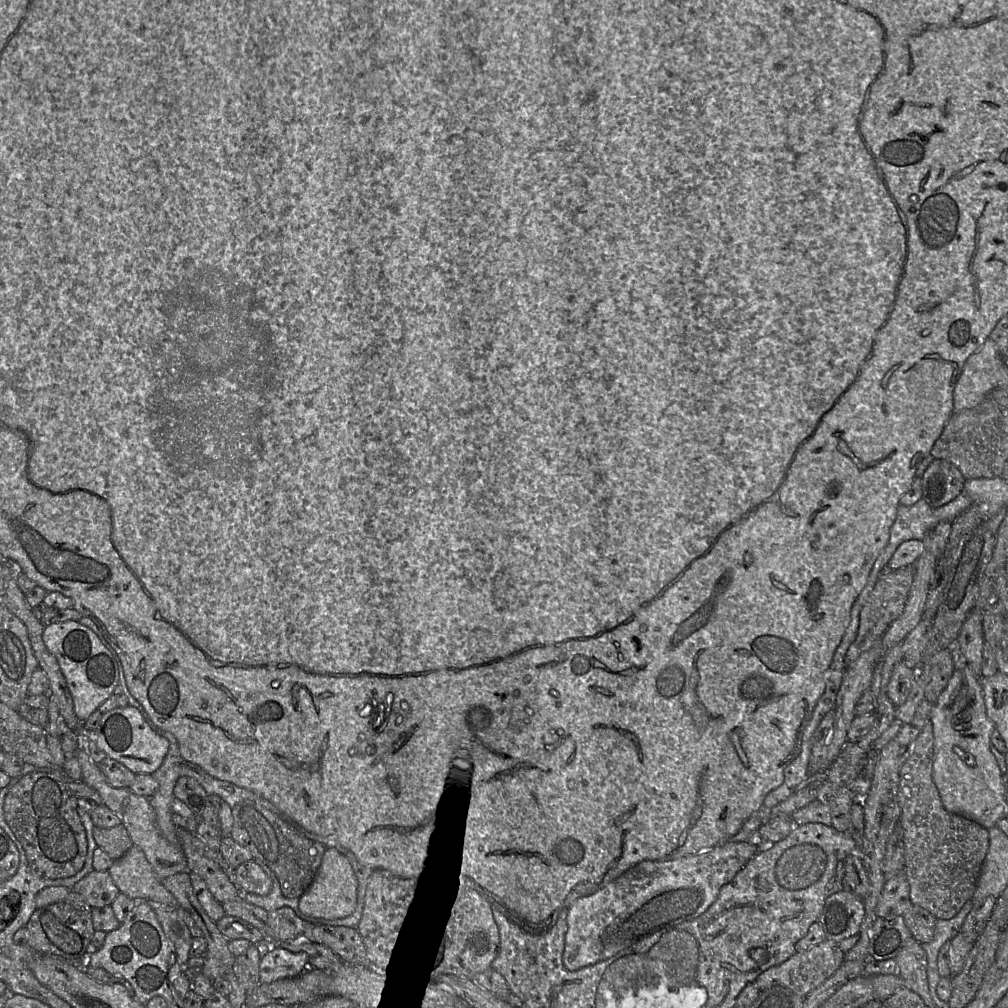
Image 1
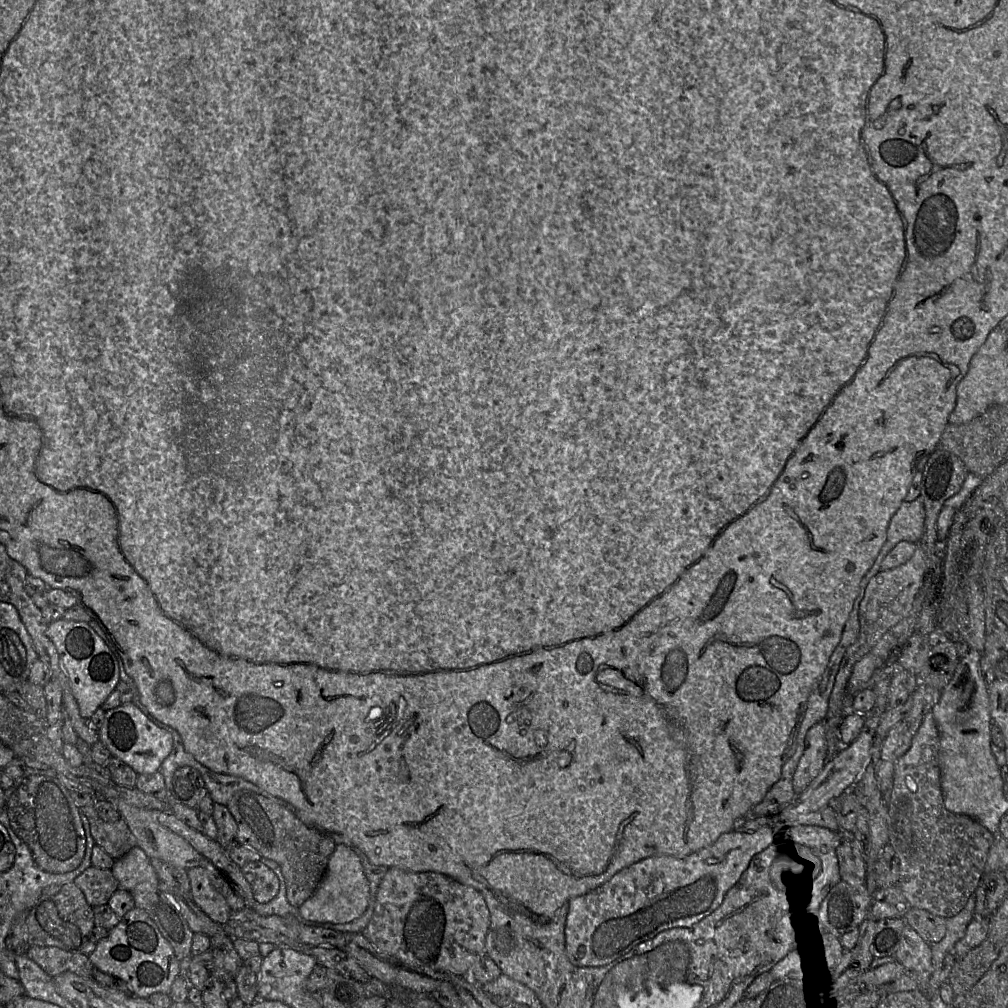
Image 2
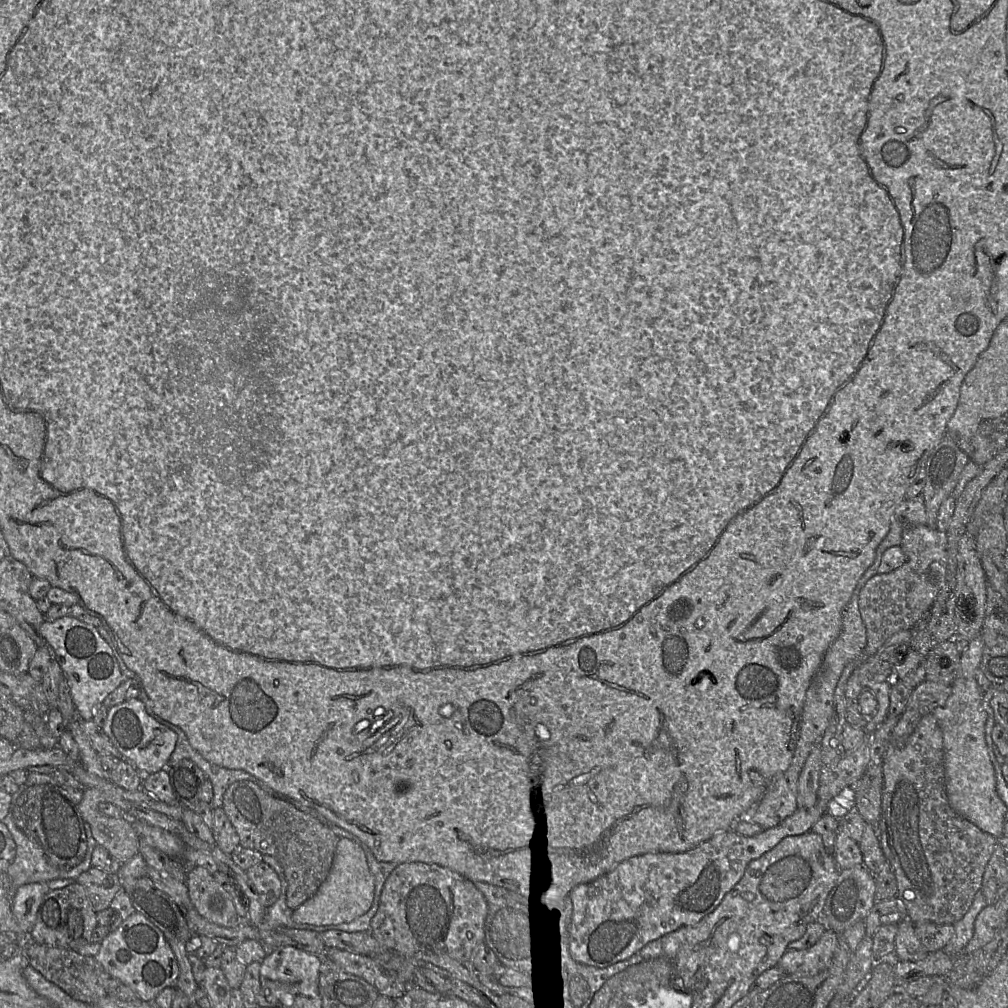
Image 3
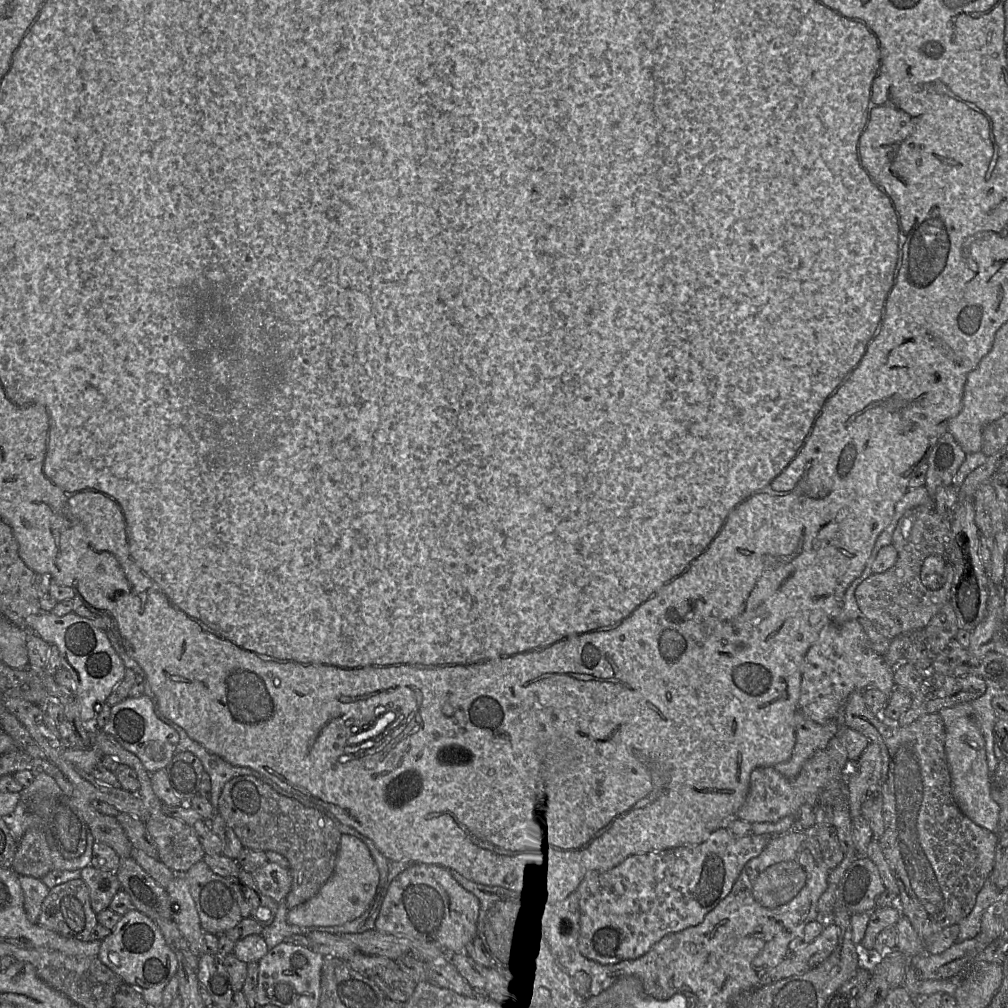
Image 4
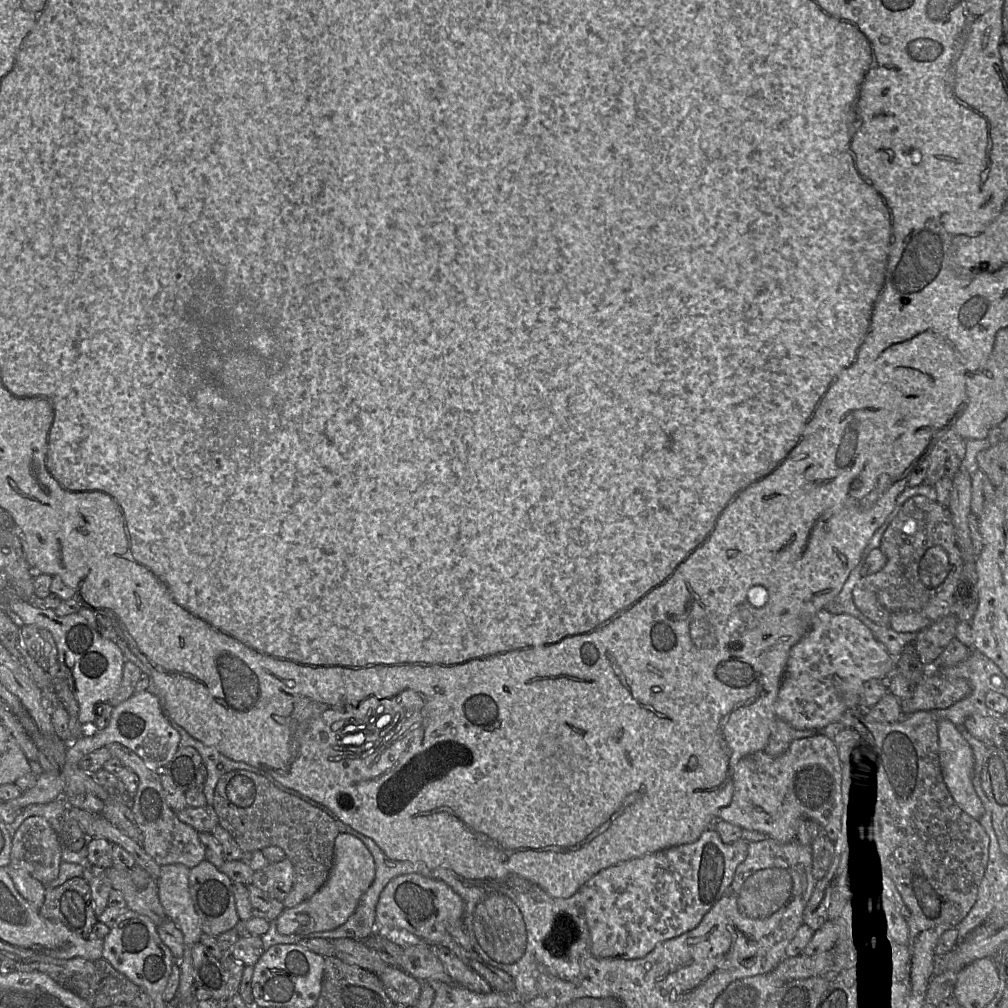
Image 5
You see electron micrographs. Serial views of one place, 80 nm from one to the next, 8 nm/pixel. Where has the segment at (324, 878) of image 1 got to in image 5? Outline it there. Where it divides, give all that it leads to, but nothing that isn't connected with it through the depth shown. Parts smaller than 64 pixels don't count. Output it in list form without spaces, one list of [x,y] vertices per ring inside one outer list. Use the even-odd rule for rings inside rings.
[[[339,833],[334,843],[334,865],[327,881],[308,900],[293,908],[285,908],[275,919],[277,931],[282,935],[299,935],[333,930],[341,926],[354,913],[374,878],[374,858],[365,844],[348,833]]]

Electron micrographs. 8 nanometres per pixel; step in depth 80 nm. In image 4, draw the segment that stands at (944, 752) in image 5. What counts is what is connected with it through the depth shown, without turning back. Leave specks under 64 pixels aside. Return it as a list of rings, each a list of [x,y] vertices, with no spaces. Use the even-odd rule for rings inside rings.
[[[959,703],[950,708],[944,708],[938,713],[945,729],[945,754],[954,801],[961,812],[974,823],[998,834],[1000,807],[991,796],[985,739],[975,720],[971,703]]]

